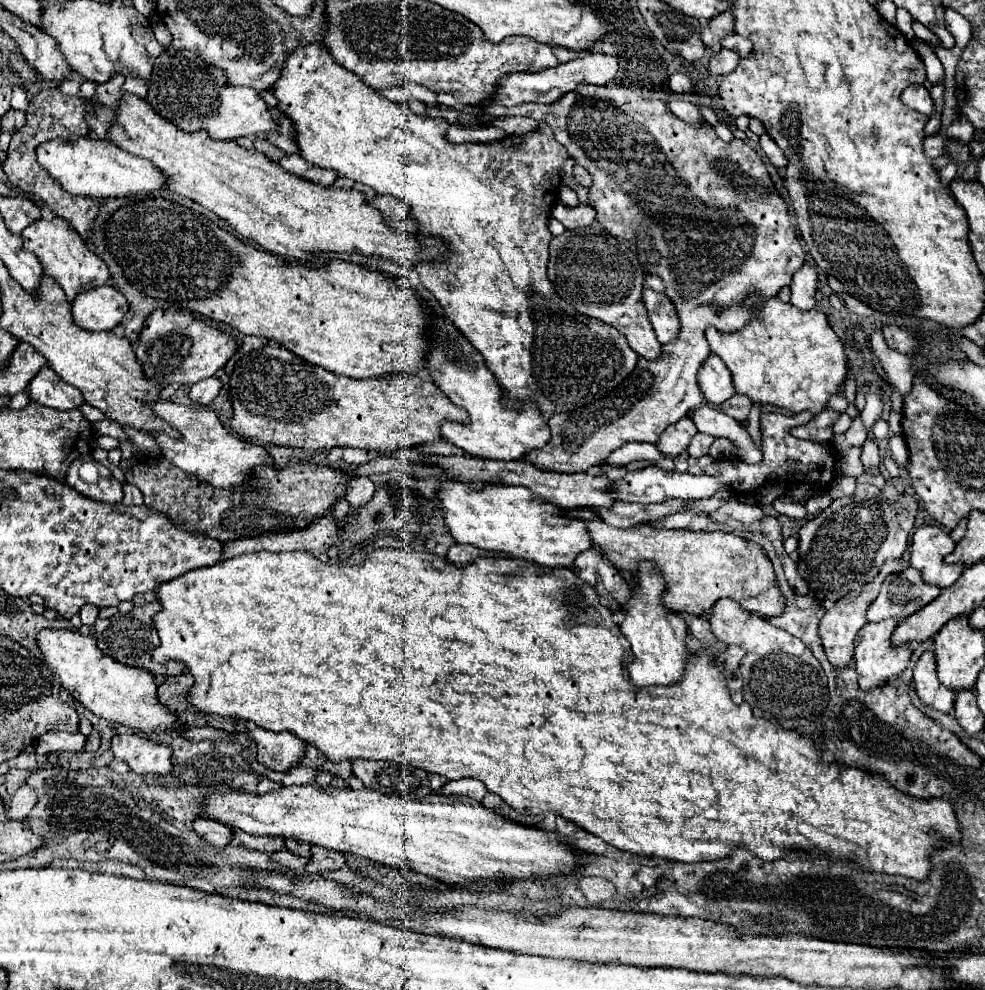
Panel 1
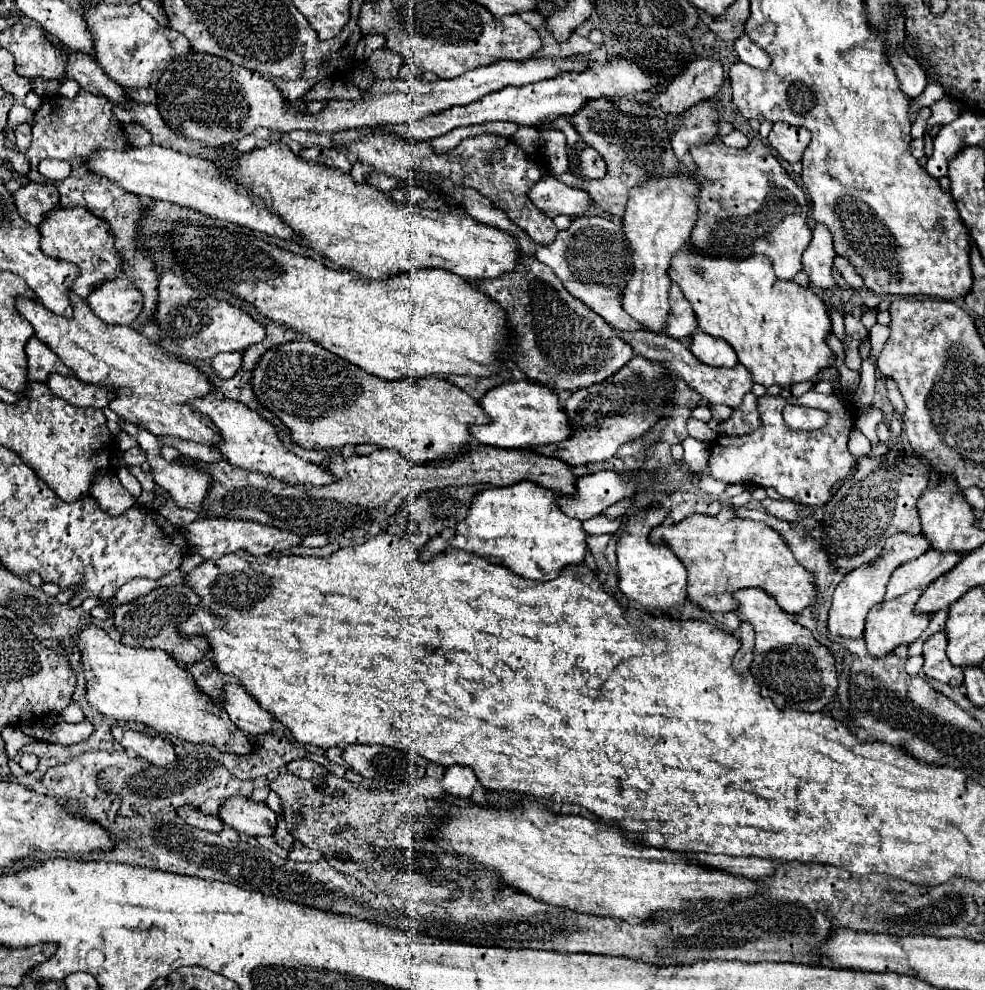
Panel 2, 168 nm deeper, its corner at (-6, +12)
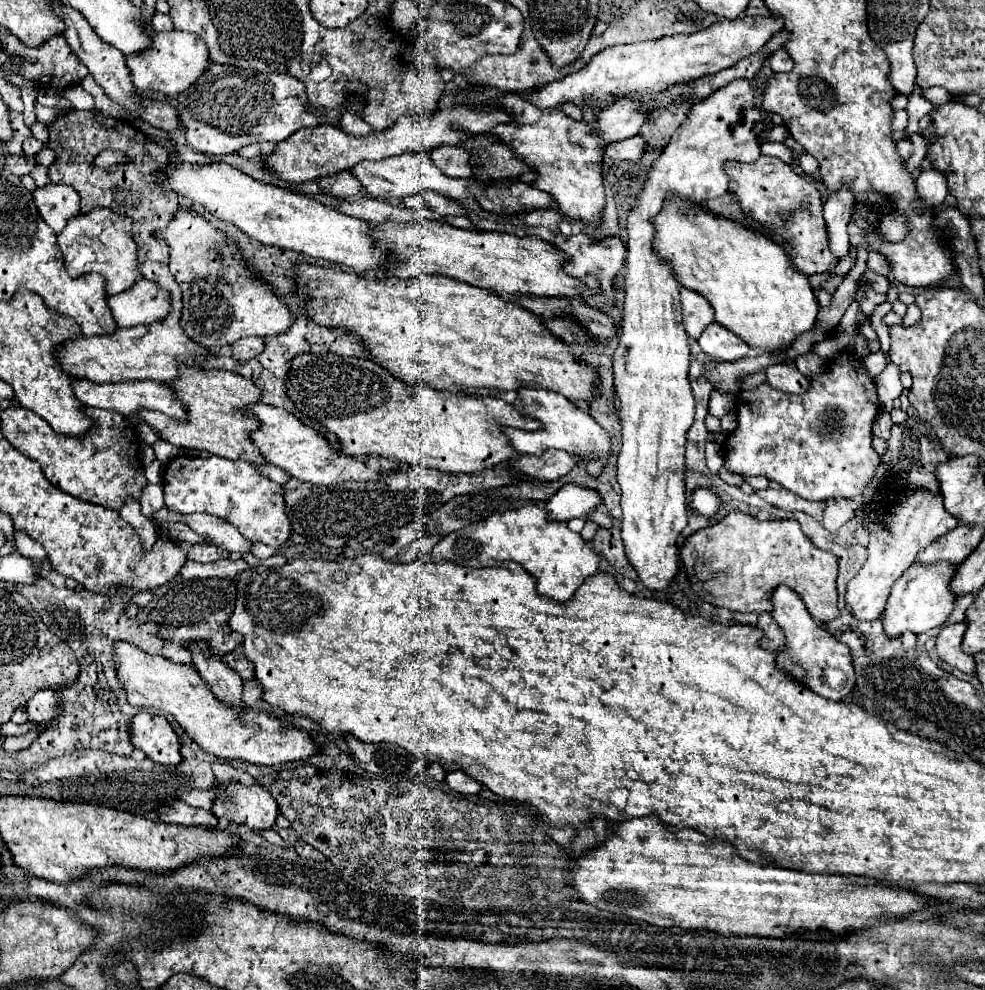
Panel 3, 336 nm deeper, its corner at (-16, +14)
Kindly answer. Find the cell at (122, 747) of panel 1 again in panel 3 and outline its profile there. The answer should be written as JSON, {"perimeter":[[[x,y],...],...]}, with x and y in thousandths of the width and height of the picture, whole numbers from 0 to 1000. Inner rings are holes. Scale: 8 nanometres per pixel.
{"perimeter":[[[148,717],[134,725],[134,752],[158,772],[181,774],[185,768],[183,747],[175,731],[166,723]]]}

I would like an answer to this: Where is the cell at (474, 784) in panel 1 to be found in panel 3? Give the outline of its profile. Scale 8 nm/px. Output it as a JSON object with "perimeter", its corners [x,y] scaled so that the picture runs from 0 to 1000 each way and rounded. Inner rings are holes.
{"perimeter":[[[467,778],[455,780],[455,782],[453,782],[453,792],[455,792],[459,798],[467,800],[467,802],[485,802],[487,796],[489,796],[487,790],[483,790],[481,786],[477,786],[475,782],[471,782],[471,780],[467,780]]]}

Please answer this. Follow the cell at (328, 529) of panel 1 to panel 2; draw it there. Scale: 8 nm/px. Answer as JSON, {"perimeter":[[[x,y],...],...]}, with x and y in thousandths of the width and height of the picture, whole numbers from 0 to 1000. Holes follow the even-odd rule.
{"perimeter":[[[205,523],[199,525],[197,529],[193,529],[187,537],[189,545],[193,552],[201,552],[197,554],[199,558],[203,558],[205,564],[215,564],[221,566],[234,558],[240,558],[244,554],[252,556],[254,560],[274,560],[274,558],[284,558],[284,556],[292,556],[298,552],[307,549],[307,541],[292,537],[292,535],[284,535],[278,531],[270,531],[270,529],[262,529],[262,527],[248,527],[248,525],[231,525],[231,523]]]}

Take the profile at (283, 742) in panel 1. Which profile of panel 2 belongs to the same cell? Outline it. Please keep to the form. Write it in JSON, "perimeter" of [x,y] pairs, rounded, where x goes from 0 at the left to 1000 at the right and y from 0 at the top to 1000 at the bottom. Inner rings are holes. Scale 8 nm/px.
{"perimeter":[[[231,691],[229,699],[227,699],[227,707],[229,707],[229,719],[234,723],[234,727],[248,739],[254,743],[270,743],[276,739],[280,723],[276,719],[272,719],[262,707],[258,707],[250,695],[240,693],[240,691]]]}

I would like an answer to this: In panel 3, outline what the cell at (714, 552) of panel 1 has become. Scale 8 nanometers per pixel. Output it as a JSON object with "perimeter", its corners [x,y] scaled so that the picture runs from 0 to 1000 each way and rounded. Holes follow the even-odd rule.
{"perimeter":[[[743,517],[735,523],[735,527],[729,527],[727,531],[721,531],[719,535],[709,535],[690,554],[692,570],[698,580],[701,592],[707,598],[707,602],[715,608],[721,608],[723,612],[739,614],[745,618],[782,618],[784,608],[782,602],[788,596],[788,592],[798,590],[806,598],[816,604],[816,610],[824,624],[828,628],[843,628],[853,622],[853,616],[849,612],[849,582],[851,582],[851,564],[845,558],[837,558],[830,552],[824,549],[824,545],[812,535],[812,529],[808,525],[770,525],[755,517]]]}

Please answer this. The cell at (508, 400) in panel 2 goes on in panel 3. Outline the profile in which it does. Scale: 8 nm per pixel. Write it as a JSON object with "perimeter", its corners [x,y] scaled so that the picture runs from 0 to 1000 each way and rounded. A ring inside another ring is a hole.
{"perimeter":[[[530,392],[526,396],[522,412],[552,428],[552,432],[546,434],[546,436],[532,436],[532,434],[524,434],[524,432],[512,432],[512,436],[516,438],[520,451],[526,459],[550,461],[554,455],[564,453],[564,455],[573,455],[573,457],[589,461],[595,467],[595,477],[601,483],[607,483],[611,479],[611,475],[613,475],[613,471],[619,463],[619,438],[597,416],[589,414],[583,406],[579,406],[577,402],[573,402],[564,396],[542,394],[542,392]]]}

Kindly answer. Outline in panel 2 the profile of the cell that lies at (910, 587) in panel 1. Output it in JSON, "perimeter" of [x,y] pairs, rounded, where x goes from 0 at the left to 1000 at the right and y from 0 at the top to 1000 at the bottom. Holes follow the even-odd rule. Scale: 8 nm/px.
{"perimeter":[[[938,558],[936,562],[932,562],[926,568],[916,570],[906,582],[904,588],[899,592],[899,602],[897,606],[904,608],[916,600],[920,600],[922,596],[928,594],[942,594],[950,584],[954,584],[956,580],[960,580],[962,576],[966,576],[977,562],[969,562],[969,558],[956,562],[954,558]]]}

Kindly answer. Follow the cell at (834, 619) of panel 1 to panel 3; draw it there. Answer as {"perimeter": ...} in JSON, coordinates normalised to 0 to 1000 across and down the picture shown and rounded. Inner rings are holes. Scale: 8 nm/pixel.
{"perimeter":[[[893,469],[889,473],[887,483],[879,489],[879,495],[875,497],[875,525],[883,537],[883,547],[881,547],[881,566],[873,574],[873,578],[861,588],[861,598],[859,598],[859,612],[869,624],[877,626],[889,626],[895,622],[895,616],[899,612],[899,606],[904,602],[904,596],[908,588],[918,580],[918,576],[928,570],[930,560],[938,556],[944,547],[960,539],[962,535],[973,531],[973,525],[958,515],[956,501],[954,499],[944,499],[942,493],[928,493],[914,503],[904,503],[897,511],[897,519],[885,521],[883,507],[887,507],[889,501],[893,501],[893,495],[904,495],[914,493],[906,485],[902,485],[904,471]]]}

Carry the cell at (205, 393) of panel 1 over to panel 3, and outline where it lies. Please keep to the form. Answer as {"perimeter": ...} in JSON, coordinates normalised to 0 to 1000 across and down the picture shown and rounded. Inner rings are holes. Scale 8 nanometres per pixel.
{"perimeter":[[[260,339],[244,341],[236,347],[236,362],[242,366],[252,366],[260,362],[266,354],[268,354],[268,341],[260,341]]]}

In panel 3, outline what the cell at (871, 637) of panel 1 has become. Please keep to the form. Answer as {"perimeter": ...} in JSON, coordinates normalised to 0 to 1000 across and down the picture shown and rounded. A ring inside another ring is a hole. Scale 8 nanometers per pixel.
{"perimeter":[[[950,568],[950,570],[926,570],[906,592],[906,600],[902,604],[897,616],[897,636],[902,642],[914,642],[918,636],[928,640],[946,636],[956,632],[969,616],[971,600],[964,596],[964,586],[969,584],[971,570],[966,568]]]}

